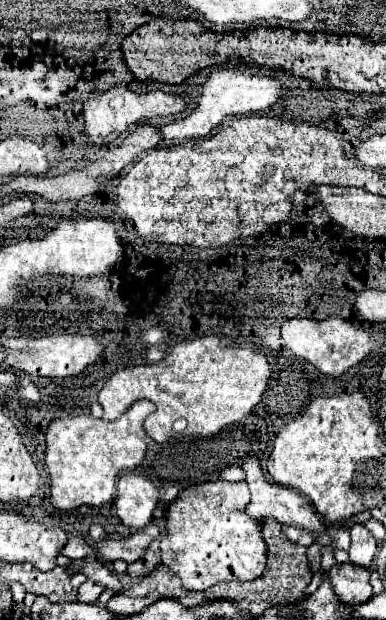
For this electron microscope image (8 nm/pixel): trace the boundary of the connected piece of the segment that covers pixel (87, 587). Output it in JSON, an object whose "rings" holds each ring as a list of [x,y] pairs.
{"rings":[[[87,580],[83,586],[79,586],[79,596],[77,596],[77,600],[79,600],[79,602],[93,602],[93,604],[95,604],[103,590],[105,590],[105,586],[99,586],[97,582]]]}

